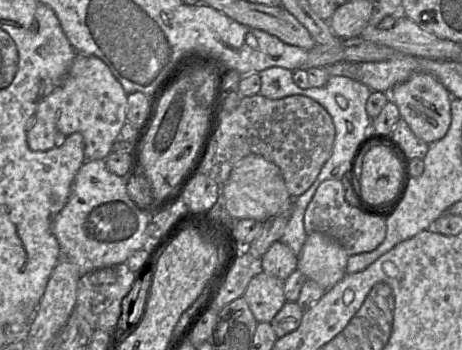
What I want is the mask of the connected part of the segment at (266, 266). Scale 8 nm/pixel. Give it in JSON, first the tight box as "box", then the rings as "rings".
{"box":[261,240,297,281],"rings":[[[278,240],[261,257],[261,269],[284,281],[297,270],[297,256],[286,244]]]}

